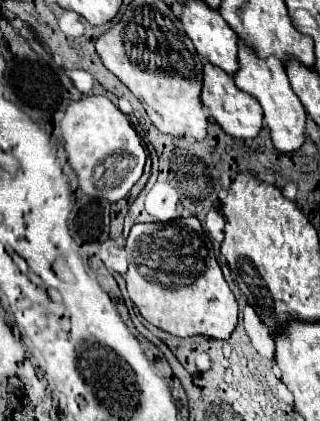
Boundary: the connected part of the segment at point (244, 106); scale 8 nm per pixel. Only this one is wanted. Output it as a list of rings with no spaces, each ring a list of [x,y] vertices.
[[[205,63],[205,69],[203,69],[201,101],[227,135],[231,135],[235,139],[253,139],[259,135],[259,131],[263,127],[263,109],[259,107],[259,101],[255,97],[243,93],[241,89],[237,89],[233,77],[227,75],[225,71],[219,71],[219,67],[215,67],[211,63]]]

